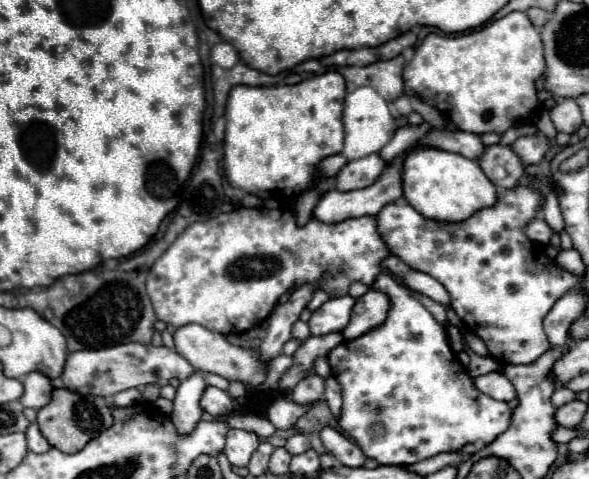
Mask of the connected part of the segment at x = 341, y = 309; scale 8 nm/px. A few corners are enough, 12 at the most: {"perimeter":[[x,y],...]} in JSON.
{"perimeter":[[352,296],[330,298],[312,312],[312,336],[342,332],[350,324]]}

